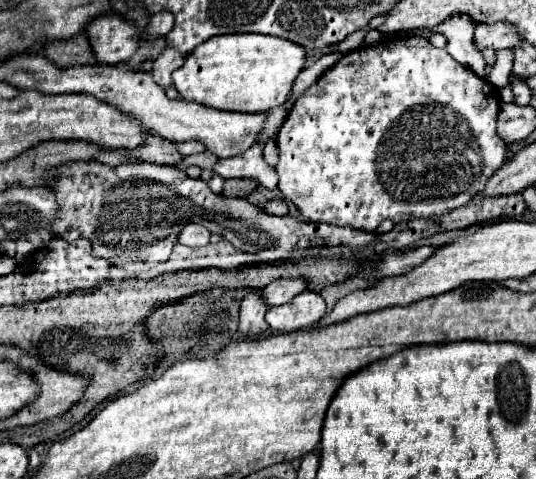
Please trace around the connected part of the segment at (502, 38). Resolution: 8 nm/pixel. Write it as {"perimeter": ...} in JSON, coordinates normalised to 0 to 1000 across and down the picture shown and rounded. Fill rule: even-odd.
{"perimeter":[[[922,46],[922,50],[892,50],[884,84],[896,100],[955,100],[970,84],[959,71],[959,58],[948,46]]]}

